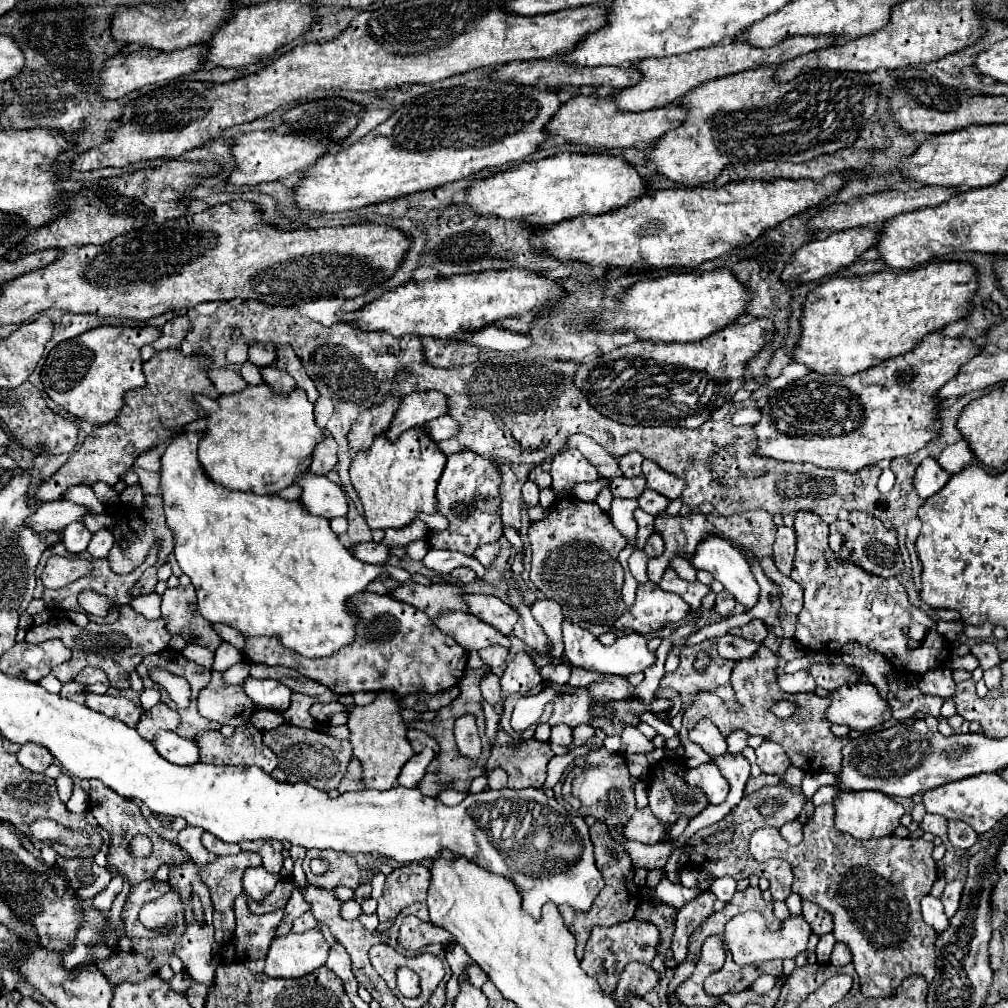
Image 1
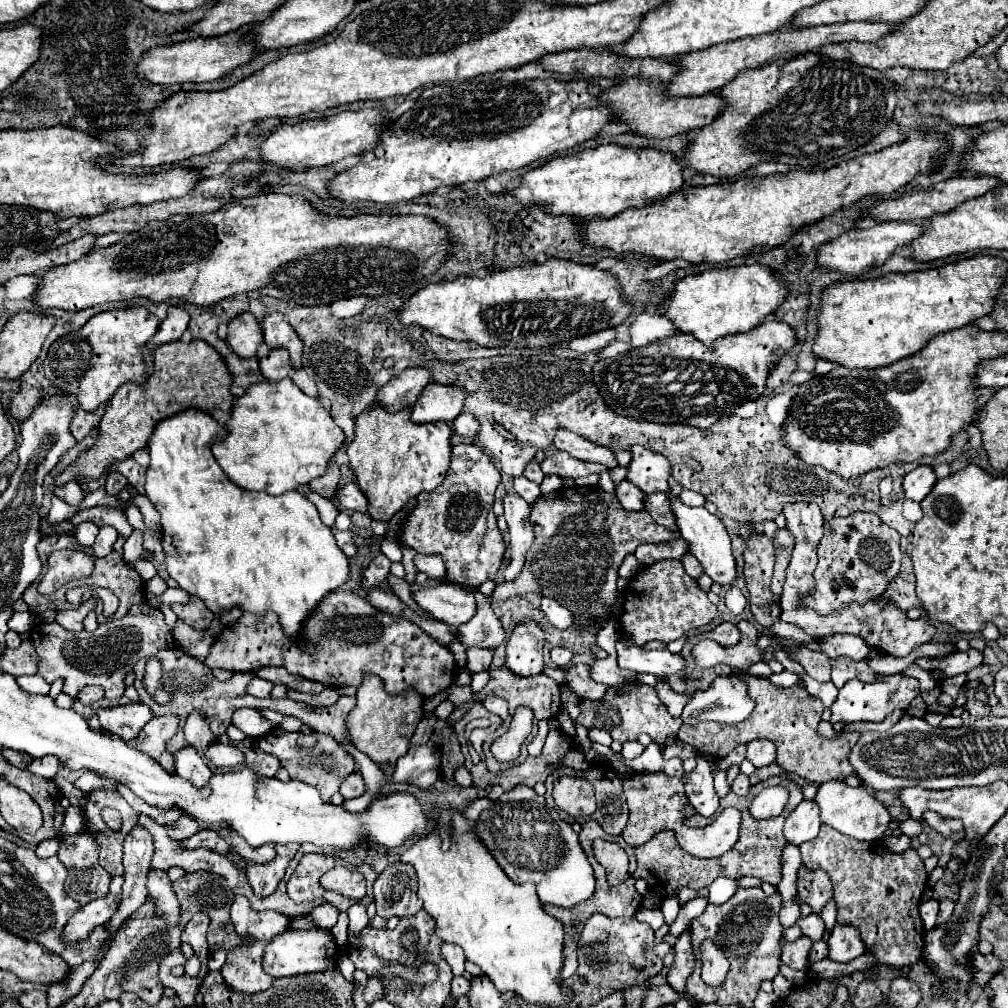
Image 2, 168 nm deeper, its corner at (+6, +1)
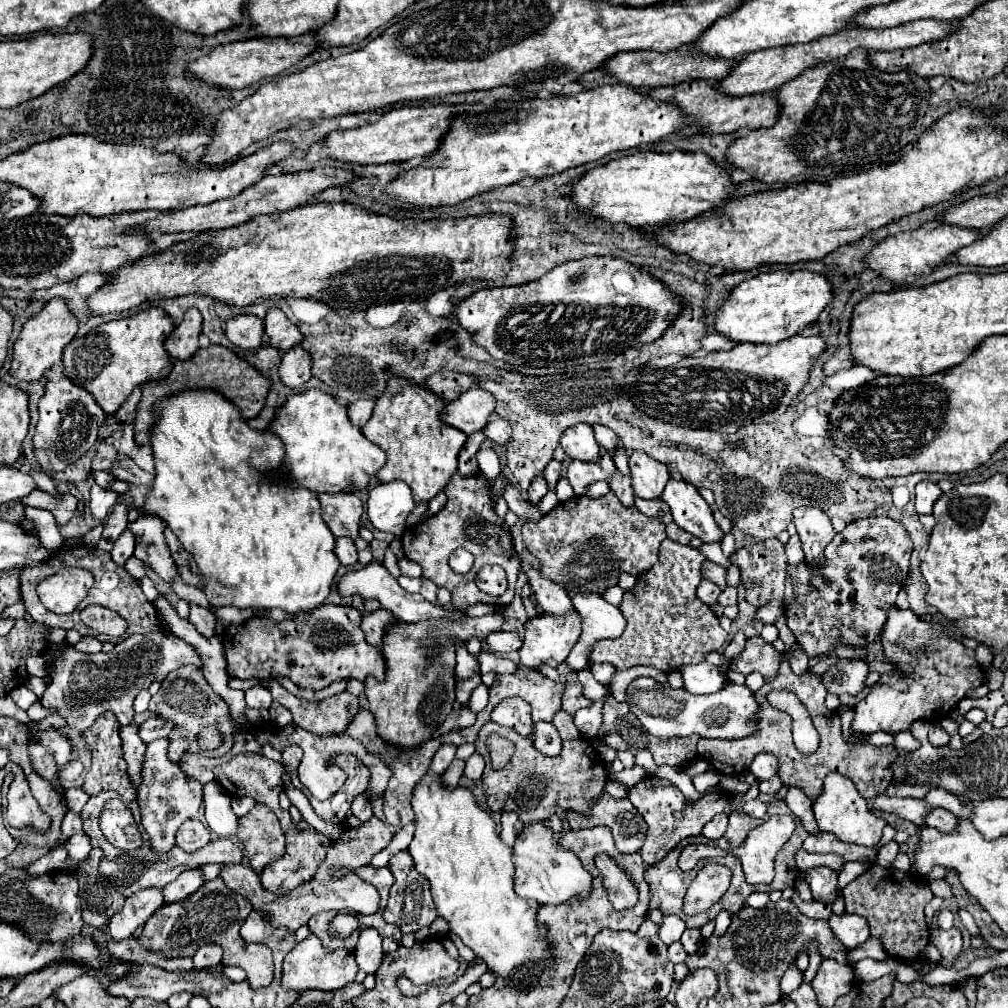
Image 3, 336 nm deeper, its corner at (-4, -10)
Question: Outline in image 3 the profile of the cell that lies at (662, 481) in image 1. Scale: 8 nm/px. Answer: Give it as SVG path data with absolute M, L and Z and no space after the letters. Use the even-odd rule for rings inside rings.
M644 451L630 455L630 477L636 497L658 499L670 481L670 471L664 463L648 457Z

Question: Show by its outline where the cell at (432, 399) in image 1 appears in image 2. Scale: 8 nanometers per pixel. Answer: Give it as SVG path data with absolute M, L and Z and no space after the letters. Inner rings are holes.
M432 382L424 390L424 396L420 396L420 400L414 404L412 420L416 420L418 424L424 424L424 422L452 424L454 418L462 412L464 400L466 400L464 388Z

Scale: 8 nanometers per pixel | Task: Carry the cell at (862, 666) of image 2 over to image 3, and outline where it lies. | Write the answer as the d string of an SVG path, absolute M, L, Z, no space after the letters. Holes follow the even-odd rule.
M842 659L824 673L824 685L830 693L858 695L864 689L868 665L856 659Z

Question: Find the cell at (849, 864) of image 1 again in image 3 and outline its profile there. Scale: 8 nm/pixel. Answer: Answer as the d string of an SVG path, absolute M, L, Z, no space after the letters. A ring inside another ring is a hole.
M870 863L862 875L842 889L842 897L846 901L846 913L864 915L870 925L870 935L882 941L890 958L896 959L897 956L905 962L911 962L930 943L930 929L924 917L924 907L934 895L924 881L902 875L896 879L894 867L880 867L878 863Z

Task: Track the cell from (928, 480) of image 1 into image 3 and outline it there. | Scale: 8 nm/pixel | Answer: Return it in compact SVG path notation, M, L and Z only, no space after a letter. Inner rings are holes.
M920 481L916 485L916 497L914 497L914 505L918 513L932 513L932 505L936 503L936 499L942 495L940 487L932 481Z

